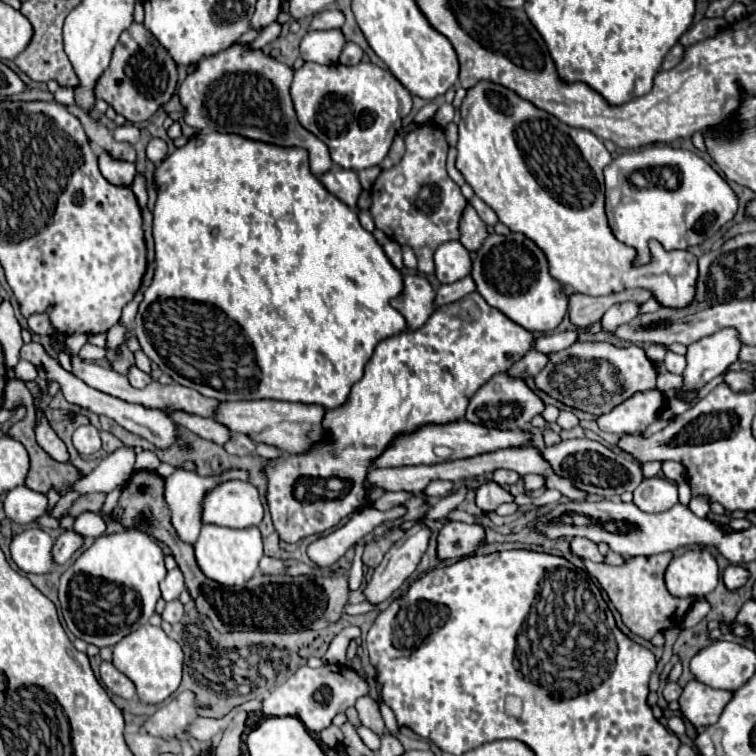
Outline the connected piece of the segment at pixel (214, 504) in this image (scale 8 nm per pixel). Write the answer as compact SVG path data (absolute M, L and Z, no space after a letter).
M226 480L216 484L202 502L202 522L228 526L228 528L246 528L256 526L264 516L258 490L250 482Z

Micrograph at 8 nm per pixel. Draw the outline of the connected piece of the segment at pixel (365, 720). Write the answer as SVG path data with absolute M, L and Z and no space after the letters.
M364 696L364 698L358 698L356 700L356 710L358 710L358 716L360 716L360 722L364 726L368 726L370 730L374 730L376 734L382 734L384 730L384 720L378 712L378 702L370 696Z

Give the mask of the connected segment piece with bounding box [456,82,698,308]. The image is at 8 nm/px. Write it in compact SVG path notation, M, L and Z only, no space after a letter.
M478 82L474 88L468 90L468 96L466 100L462 102L462 120L458 124L458 130L460 130L460 138L458 138L458 160L456 160L456 168L464 174L466 182L472 186L474 194L478 198L482 198L498 216L498 220L508 226L512 232L520 232L524 234L526 238L530 238L532 242L536 242L536 246L540 246L540 250L544 250L546 258L548 258L548 270L550 274L562 282L564 286L570 286L574 292L578 294L588 294L588 296L604 296L604 294L612 294L612 292L620 292L624 288L648 288L652 290L654 298L662 304L662 306L672 306L672 308L682 308L686 304L692 302L694 298L694 286L696 286L696 278L698 278L698 260L694 254L690 254L688 250L672 250L672 252L666 252L658 242L650 242L650 252L652 252L652 262L646 264L646 266L640 266L640 268L634 268L632 266L632 260L636 256L636 252L618 242L614 238L614 234L610 232L610 226L606 222L606 214L604 214L604 176L602 176L602 170L604 166L608 166L608 162L612 162L612 156L610 152L606 150L606 146L602 144L602 140L598 136L594 136L590 130L584 130L584 128L572 128L564 122L560 122L558 118L554 118L552 114L548 112L542 112L540 108L536 108L534 104L522 100L516 92L508 90L508 88L502 88L502 86L496 86L492 82Z

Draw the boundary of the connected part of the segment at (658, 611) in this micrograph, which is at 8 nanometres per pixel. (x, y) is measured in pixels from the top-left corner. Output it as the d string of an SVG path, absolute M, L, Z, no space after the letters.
M664 552L664 554L656 554L656 556L634 556L634 558L626 558L626 562L622 566L612 566L612 564L596 564L586 560L586 572L596 578L600 582L600 586L606 590L610 602L614 604L614 608L620 612L624 624L638 636L652 640L652 636L656 632L664 632L670 628L676 628L682 624L688 608L694 602L704 602L706 598L676 598L672 594L668 594L666 582L664 582L664 572L668 568L672 560L672 552Z

